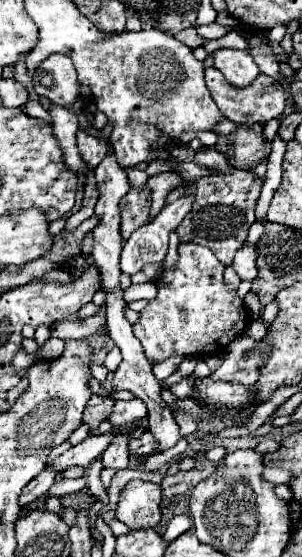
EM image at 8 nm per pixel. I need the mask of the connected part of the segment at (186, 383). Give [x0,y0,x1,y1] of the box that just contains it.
[161,376,193,398]

